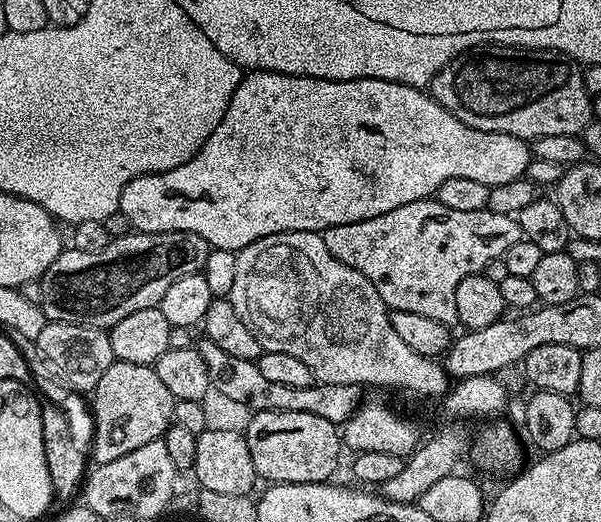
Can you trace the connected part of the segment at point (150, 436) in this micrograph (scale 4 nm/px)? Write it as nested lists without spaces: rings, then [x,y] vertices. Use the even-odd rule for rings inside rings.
[[[114,361],[110,369],[102,373],[102,381],[98,381],[95,391],[90,395],[95,423],[91,458],[96,463],[115,461],[125,453],[146,445],[146,441],[161,438],[172,423],[175,404],[170,389],[166,389],[166,384],[158,378],[155,366]]]

